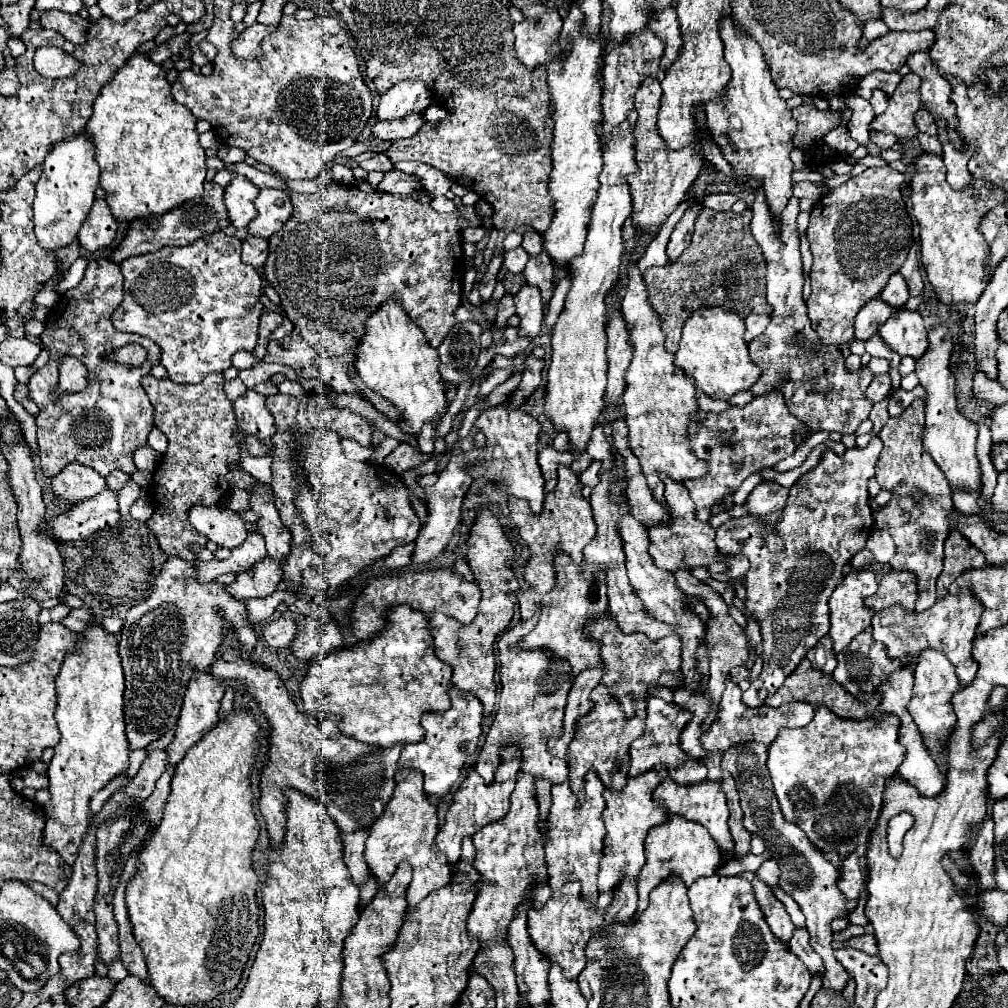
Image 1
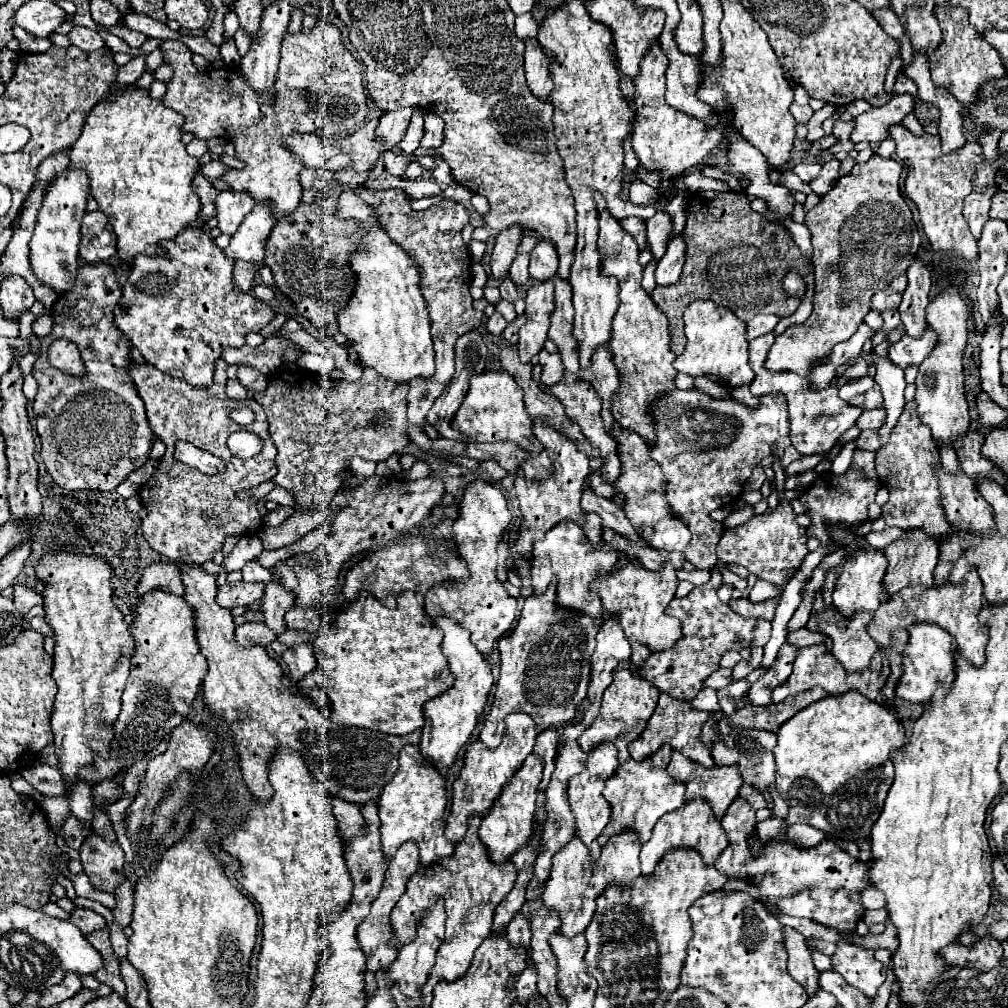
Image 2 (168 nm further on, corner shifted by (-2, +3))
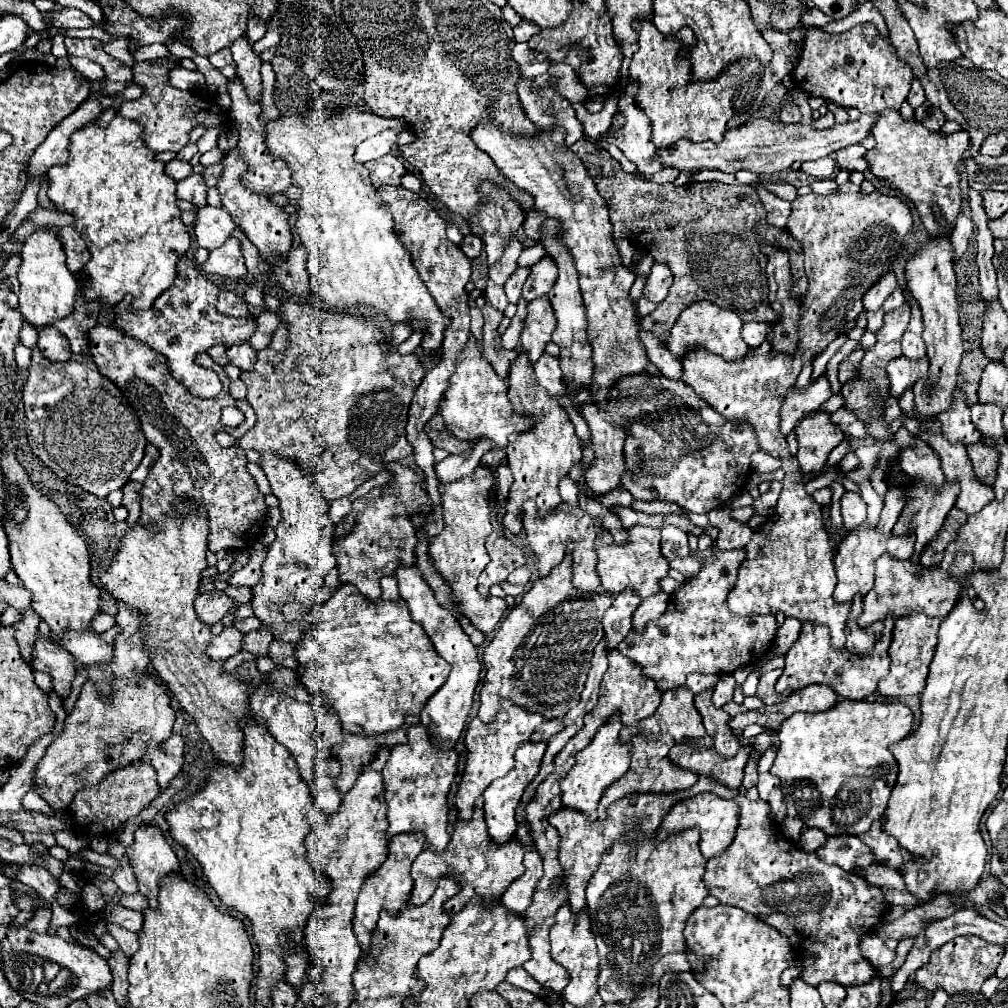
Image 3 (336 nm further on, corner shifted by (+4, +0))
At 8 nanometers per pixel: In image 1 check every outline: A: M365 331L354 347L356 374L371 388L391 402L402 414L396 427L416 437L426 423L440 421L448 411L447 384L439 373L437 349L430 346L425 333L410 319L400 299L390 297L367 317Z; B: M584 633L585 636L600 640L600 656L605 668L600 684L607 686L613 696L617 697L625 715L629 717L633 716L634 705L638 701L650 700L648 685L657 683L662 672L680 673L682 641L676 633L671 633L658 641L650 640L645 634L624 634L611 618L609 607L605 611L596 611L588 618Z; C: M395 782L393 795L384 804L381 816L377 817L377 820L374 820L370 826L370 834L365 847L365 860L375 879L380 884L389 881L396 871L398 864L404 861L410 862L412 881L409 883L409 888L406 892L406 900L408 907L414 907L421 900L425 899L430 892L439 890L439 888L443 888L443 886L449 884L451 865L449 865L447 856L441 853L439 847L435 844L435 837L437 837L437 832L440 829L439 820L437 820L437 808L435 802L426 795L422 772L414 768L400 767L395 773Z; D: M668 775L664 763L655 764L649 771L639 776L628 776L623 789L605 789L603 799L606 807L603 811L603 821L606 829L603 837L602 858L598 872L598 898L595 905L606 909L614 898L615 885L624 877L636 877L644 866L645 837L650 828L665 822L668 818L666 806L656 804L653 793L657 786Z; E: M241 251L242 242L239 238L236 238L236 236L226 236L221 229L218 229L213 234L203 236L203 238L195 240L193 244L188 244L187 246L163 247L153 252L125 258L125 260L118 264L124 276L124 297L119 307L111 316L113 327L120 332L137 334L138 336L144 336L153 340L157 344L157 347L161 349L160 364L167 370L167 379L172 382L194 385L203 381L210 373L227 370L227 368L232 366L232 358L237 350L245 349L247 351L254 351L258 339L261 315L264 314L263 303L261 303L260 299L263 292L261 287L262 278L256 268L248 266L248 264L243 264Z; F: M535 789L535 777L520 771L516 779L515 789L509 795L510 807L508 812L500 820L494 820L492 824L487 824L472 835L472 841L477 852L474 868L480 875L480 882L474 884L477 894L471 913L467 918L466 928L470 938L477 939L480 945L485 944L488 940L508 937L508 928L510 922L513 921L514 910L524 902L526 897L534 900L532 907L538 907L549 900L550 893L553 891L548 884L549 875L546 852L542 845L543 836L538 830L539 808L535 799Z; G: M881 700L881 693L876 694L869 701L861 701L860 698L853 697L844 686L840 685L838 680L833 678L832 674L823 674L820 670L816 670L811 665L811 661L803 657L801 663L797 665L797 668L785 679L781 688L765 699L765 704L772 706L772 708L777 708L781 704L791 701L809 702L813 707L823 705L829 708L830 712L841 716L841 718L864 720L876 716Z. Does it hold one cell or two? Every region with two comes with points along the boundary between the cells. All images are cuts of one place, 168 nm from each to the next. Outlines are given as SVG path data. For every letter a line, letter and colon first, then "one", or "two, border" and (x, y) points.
A: one
B: one
C: one
D: one
E: one
F: one
G: one

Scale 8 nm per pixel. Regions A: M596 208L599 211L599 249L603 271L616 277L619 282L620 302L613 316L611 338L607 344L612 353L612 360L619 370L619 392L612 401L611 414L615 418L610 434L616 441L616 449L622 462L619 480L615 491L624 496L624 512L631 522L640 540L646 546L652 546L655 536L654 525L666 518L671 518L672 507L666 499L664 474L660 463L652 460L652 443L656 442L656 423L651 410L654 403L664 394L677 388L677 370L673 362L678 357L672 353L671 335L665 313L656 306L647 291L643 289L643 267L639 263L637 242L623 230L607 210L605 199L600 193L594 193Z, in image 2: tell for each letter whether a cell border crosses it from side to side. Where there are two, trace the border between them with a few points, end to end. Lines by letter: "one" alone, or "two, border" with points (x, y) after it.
A: two, border (615, 422), (624, 428), (631, 428), (651, 444)

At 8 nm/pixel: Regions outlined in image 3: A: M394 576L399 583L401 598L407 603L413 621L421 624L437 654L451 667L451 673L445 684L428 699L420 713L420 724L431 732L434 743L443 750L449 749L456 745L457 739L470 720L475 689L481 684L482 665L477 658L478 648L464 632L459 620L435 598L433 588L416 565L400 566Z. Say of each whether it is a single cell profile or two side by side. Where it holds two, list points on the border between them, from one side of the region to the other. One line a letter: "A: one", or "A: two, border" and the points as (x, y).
A: one

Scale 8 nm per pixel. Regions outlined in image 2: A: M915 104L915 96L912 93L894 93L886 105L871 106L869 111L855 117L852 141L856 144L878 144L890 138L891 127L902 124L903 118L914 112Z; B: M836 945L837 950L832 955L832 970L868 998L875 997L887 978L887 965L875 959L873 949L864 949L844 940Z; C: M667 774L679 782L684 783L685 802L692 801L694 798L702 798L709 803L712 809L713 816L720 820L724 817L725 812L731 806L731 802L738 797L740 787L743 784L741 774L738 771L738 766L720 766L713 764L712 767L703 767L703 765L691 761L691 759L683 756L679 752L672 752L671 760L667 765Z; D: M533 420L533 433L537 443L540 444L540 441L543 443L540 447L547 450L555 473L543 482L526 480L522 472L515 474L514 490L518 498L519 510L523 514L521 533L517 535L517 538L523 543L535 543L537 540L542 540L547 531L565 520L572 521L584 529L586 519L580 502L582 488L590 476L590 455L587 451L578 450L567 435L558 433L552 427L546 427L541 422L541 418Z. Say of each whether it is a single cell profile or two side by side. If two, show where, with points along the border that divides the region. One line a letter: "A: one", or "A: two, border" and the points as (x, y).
A: one
B: one
C: one
D: one

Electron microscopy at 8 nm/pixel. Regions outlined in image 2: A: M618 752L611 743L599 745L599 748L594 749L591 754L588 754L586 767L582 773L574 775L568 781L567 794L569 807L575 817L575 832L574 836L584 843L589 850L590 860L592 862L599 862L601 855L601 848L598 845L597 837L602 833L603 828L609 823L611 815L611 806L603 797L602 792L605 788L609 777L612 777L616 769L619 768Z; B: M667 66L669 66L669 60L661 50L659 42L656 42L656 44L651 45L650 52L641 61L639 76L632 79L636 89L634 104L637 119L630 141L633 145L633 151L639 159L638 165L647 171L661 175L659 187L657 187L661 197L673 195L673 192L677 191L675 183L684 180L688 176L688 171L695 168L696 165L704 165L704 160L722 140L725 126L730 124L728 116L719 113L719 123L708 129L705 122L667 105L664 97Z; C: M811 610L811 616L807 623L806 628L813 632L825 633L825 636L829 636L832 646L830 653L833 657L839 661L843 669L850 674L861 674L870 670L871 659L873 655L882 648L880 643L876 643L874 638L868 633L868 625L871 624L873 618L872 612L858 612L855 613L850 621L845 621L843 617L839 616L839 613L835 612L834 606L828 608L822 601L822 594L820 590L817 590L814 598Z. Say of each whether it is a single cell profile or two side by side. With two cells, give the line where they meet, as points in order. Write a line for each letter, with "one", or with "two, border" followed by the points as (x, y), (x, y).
A: one
B: one
C: one

